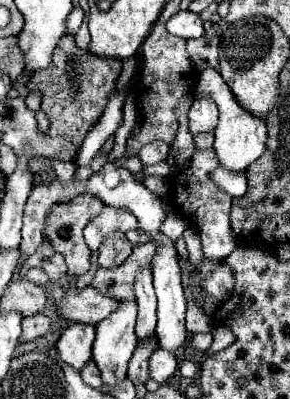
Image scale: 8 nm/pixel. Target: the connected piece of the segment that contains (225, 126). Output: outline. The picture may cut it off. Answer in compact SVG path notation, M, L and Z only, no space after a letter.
M207 68L199 74L199 80L195 84L195 94L209 94L219 108L219 124L215 128L213 148L221 166L229 170L247 170L247 166L265 152L265 142L267 142L265 120L257 120L257 116L249 116L249 112L245 112L245 108L241 108L241 104L233 100L233 92L229 92L225 80L213 68Z

